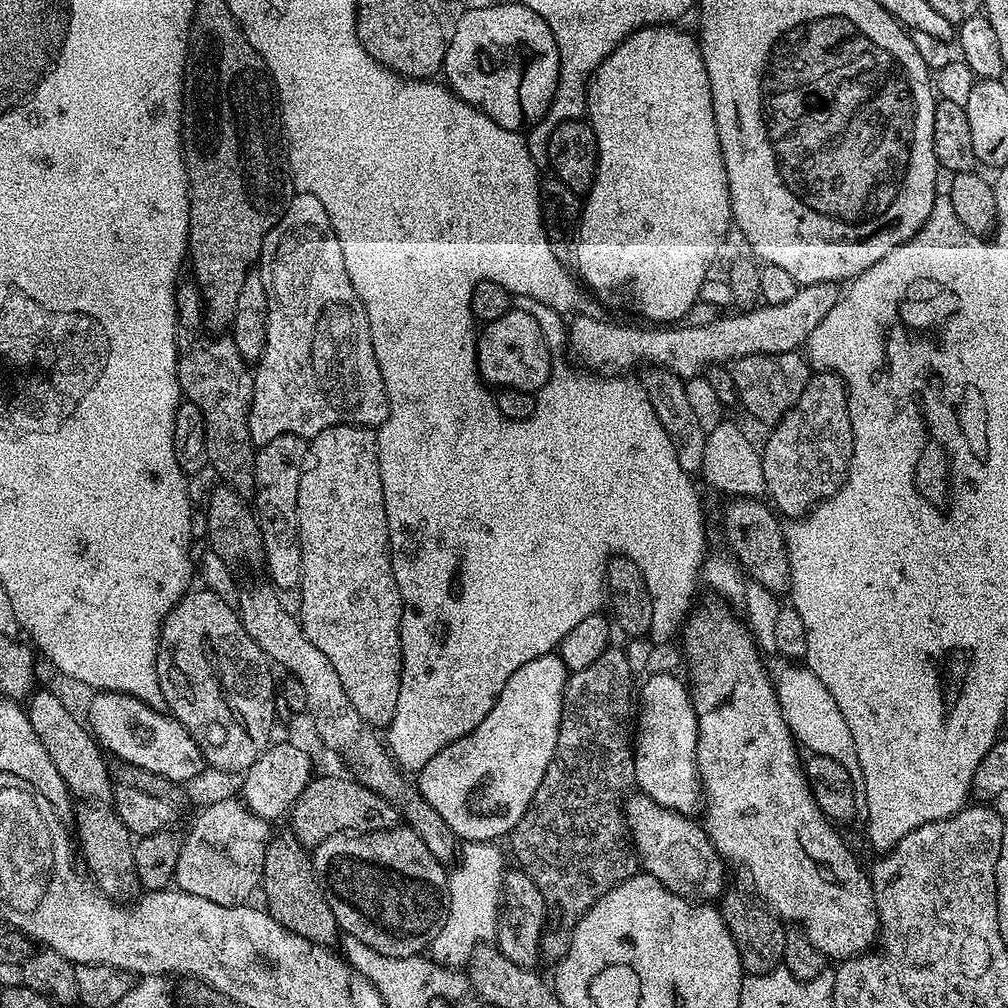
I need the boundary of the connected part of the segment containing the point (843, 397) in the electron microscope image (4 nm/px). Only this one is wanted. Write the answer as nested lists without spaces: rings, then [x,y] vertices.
[[[817,371],[809,379],[806,390],[802,390],[802,398],[794,402],[791,410],[776,421],[769,432],[772,433],[762,444],[760,457],[767,499],[781,517],[806,516],[827,500],[840,477],[848,474],[852,457],[848,385],[835,372]]]

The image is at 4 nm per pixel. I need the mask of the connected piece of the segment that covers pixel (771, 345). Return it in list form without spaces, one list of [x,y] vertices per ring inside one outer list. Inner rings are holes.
[[[835,283],[806,284],[797,287],[794,298],[782,306],[753,306],[741,311],[741,316],[724,314],[709,325],[631,328],[628,324],[612,324],[611,319],[577,315],[568,324],[568,348],[585,369],[596,374],[628,374],[631,368],[648,364],[644,366],[664,368],[687,381],[699,377],[711,364],[727,365],[747,356],[773,356],[803,349],[814,326],[834,310],[840,294]]]

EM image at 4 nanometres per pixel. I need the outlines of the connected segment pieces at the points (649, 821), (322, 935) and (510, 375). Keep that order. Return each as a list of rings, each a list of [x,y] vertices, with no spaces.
[[[632,794],[623,801],[622,811],[630,833],[630,843],[636,849],[636,855],[643,871],[647,875],[658,878],[662,886],[666,886],[674,894],[693,902],[712,902],[723,897],[726,891],[724,885],[725,861],[716,853],[716,847],[708,839],[708,833],[699,823],[691,824],[691,819],[680,814],[673,814],[663,808],[659,808],[649,796]]]
[[[284,830],[271,837],[266,850],[264,878],[262,881],[263,903],[269,916],[286,930],[298,934],[313,944],[331,945],[337,939],[336,919],[328,905],[324,891],[320,889],[320,881],[312,869],[312,857],[309,849],[298,842],[298,838],[290,830]]]
[[[531,311],[507,312],[502,314],[502,318],[484,324],[479,329],[476,338],[476,363],[480,365],[480,379],[489,385],[535,394],[548,384],[554,371],[552,360],[554,353],[548,348],[542,326]]]

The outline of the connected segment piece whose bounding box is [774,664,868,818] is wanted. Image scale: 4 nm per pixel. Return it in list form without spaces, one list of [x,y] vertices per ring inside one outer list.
[[[790,664],[778,676],[775,677],[776,697],[780,703],[782,714],[786,718],[786,726],[792,732],[793,738],[801,749],[809,748],[807,751],[814,756],[825,756],[834,758],[834,762],[842,762],[846,766],[846,774],[850,774],[850,783],[854,785],[854,806],[857,817],[867,817],[866,794],[862,782],[862,770],[858,766],[858,750],[854,750],[854,738],[850,735],[850,726],[846,726],[846,718],[842,718],[842,710],[838,710],[838,702],[830,695],[830,690],[818,682],[818,676],[802,664]]]

